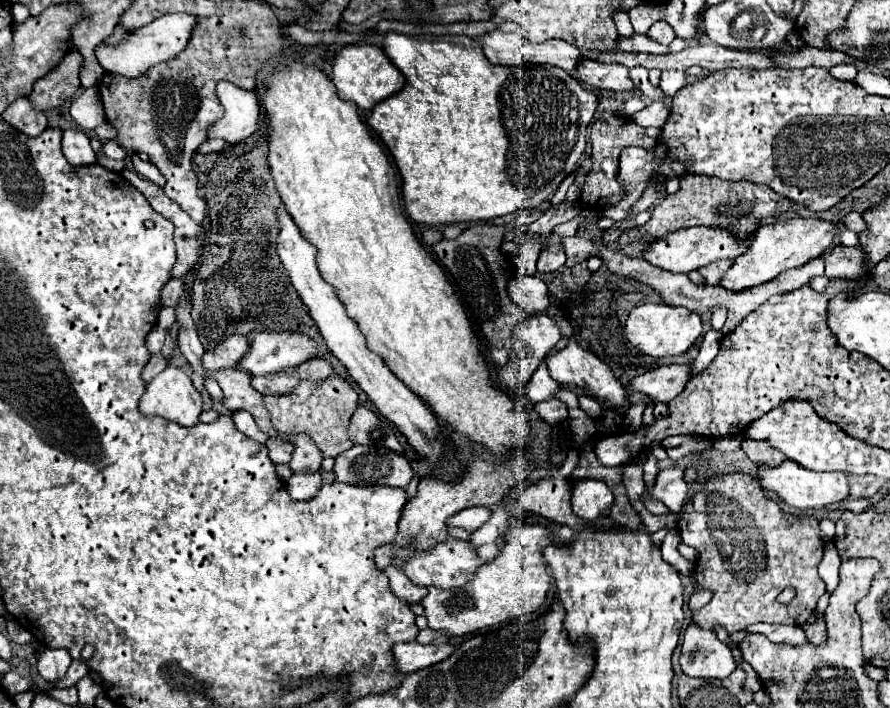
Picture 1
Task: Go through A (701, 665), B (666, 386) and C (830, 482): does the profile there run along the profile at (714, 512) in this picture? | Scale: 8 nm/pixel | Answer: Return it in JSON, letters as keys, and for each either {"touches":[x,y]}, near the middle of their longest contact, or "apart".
{"A":{"touches":[701,626]},"B":"apart","C":{"touches":[760,486]}}

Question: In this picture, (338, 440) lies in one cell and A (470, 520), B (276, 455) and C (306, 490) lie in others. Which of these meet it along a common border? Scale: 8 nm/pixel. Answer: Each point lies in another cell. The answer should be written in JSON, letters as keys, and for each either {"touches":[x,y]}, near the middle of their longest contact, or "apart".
{"A":"apart","B":{"touches":[282,440]},"C":"apart"}

